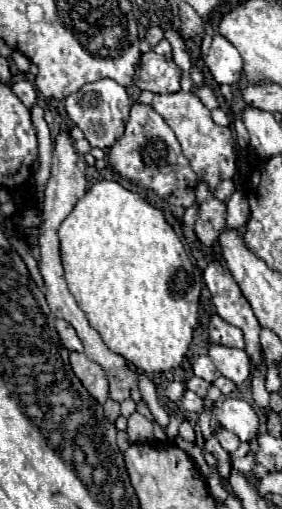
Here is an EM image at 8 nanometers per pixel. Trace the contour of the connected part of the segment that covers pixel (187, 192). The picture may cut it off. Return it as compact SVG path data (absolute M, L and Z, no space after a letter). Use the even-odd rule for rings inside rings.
M135 103L131 107L131 117L127 121L125 135L109 149L109 163L121 177L137 181L139 185L155 191L161 199L173 205L189 207L195 201L195 173L189 167L189 161L183 157L175 133L169 129L163 117L153 111L151 105Z

